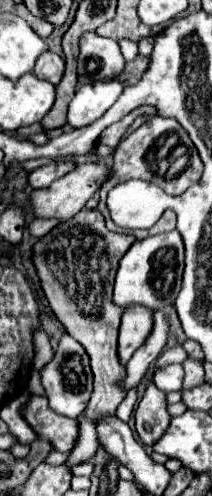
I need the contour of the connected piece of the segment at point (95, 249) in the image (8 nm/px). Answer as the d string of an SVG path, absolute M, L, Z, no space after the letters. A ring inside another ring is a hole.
M83 208L71 220L59 222L47 236L39 238L33 244L33 264L41 282L41 290L57 316L57 320L65 326L65 330L83 344L89 352L91 368L95 374L93 394L85 408L85 412L77 418L79 436L75 440L65 466L75 466L81 462L93 460L99 444L97 438L97 422L103 416L115 416L117 406L127 396L127 390L121 386L125 380L125 368L117 360L117 332L121 322L121 308L113 304L113 280L119 268L121 256L131 248L135 236L111 232L105 226L105 220L99 210Z

